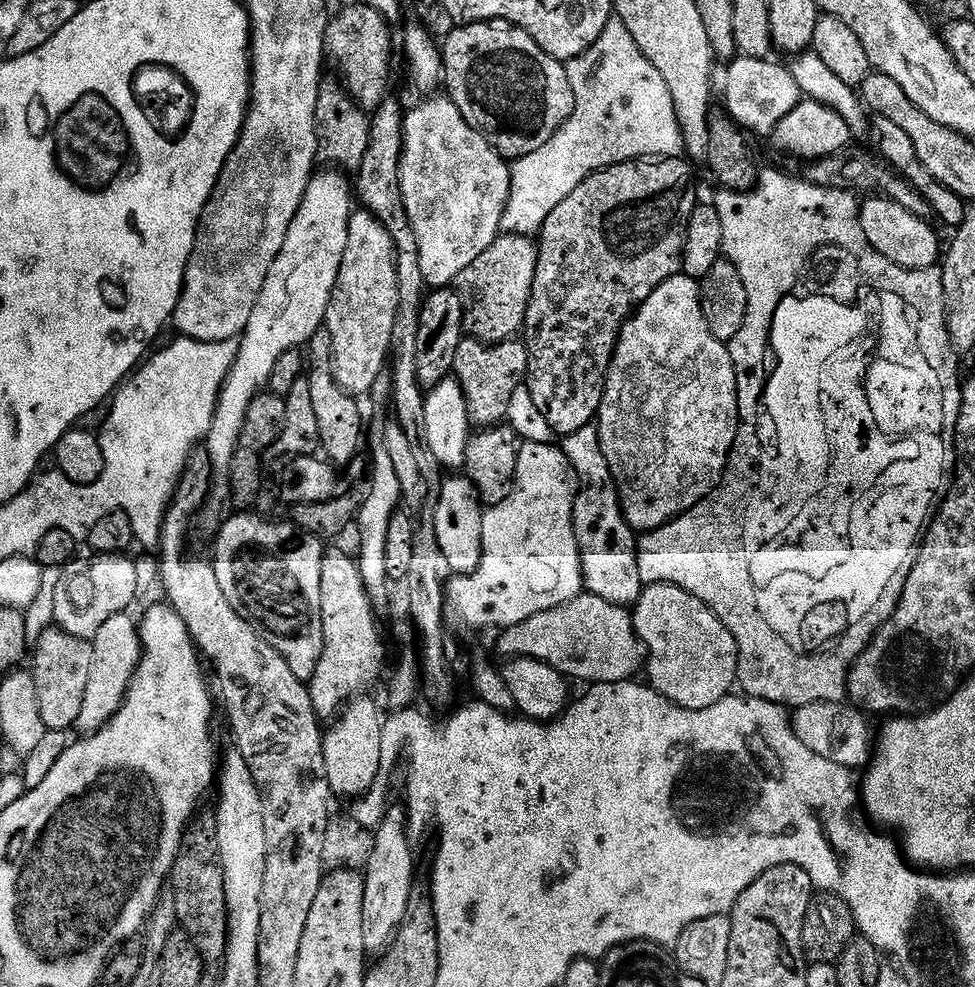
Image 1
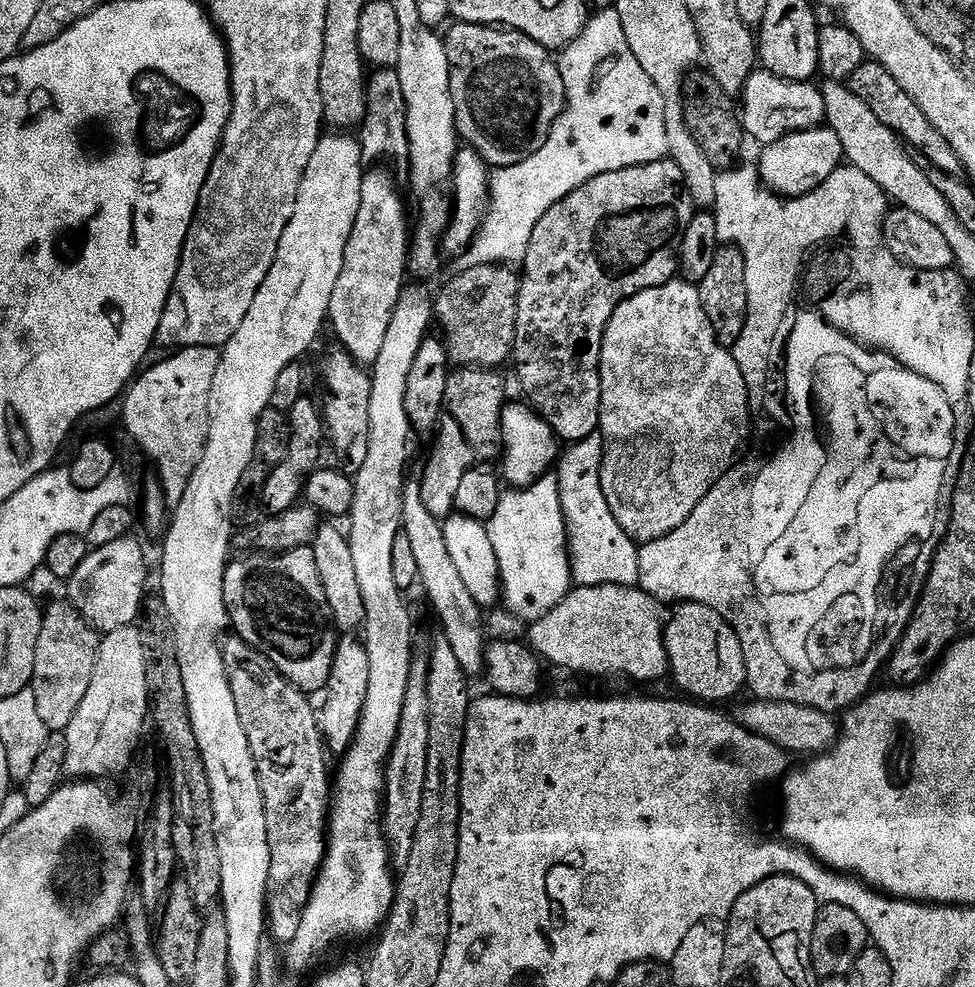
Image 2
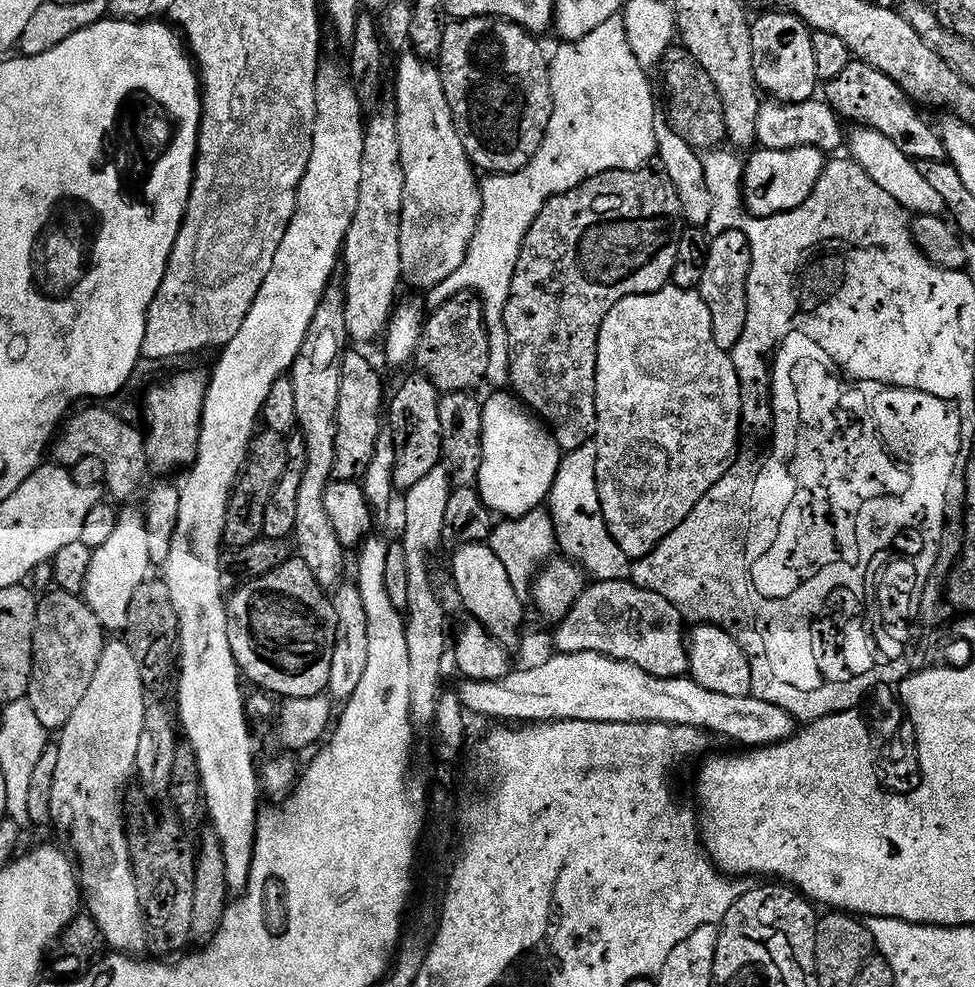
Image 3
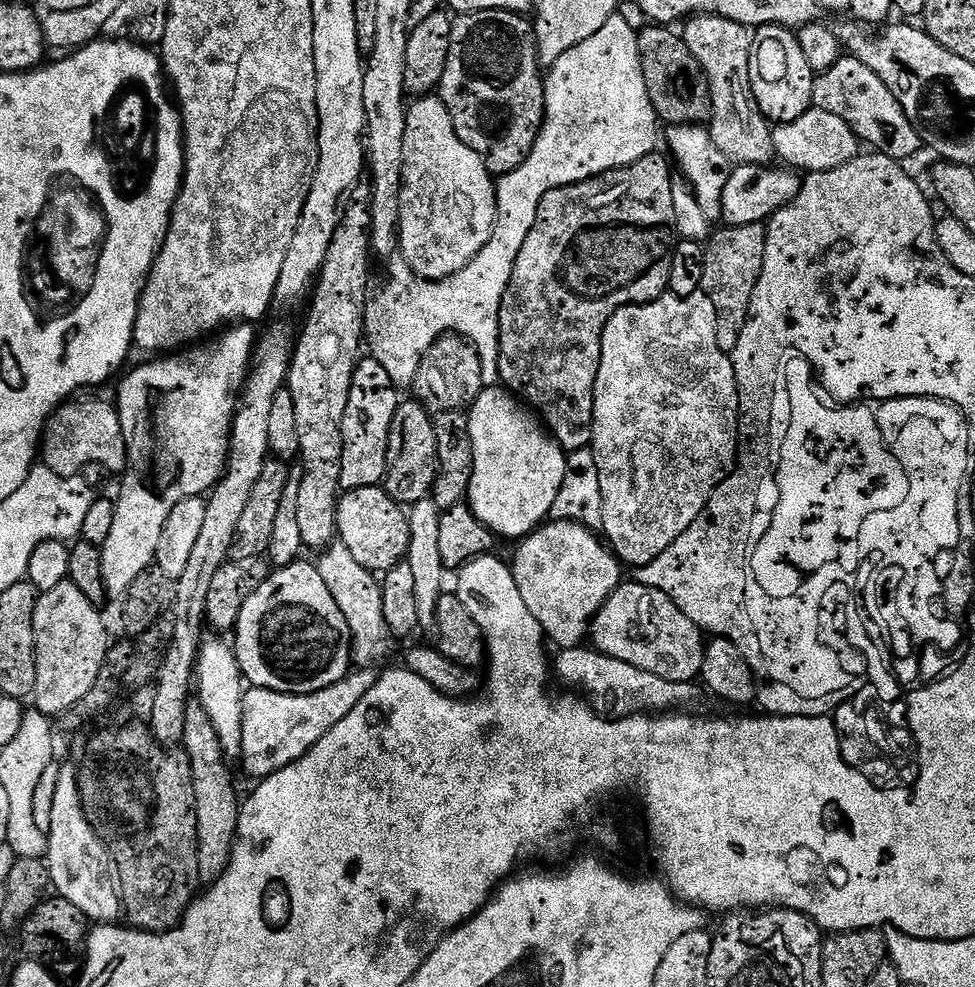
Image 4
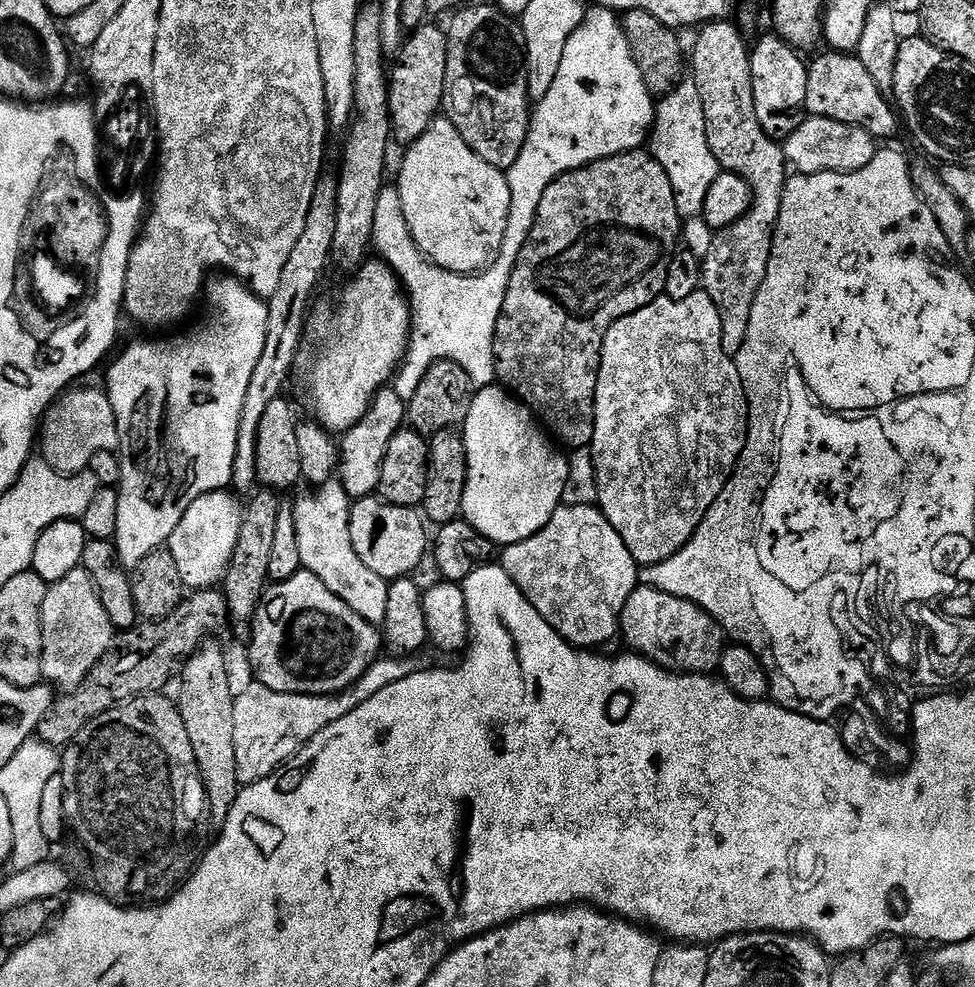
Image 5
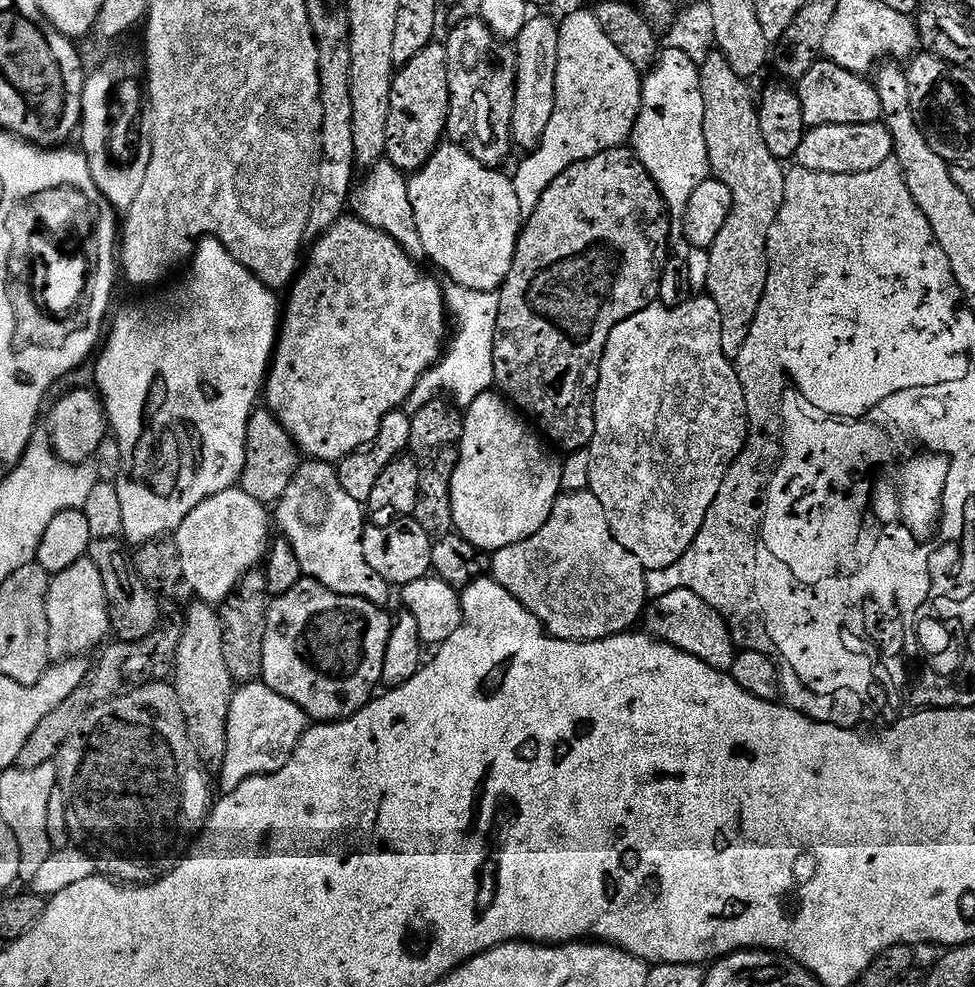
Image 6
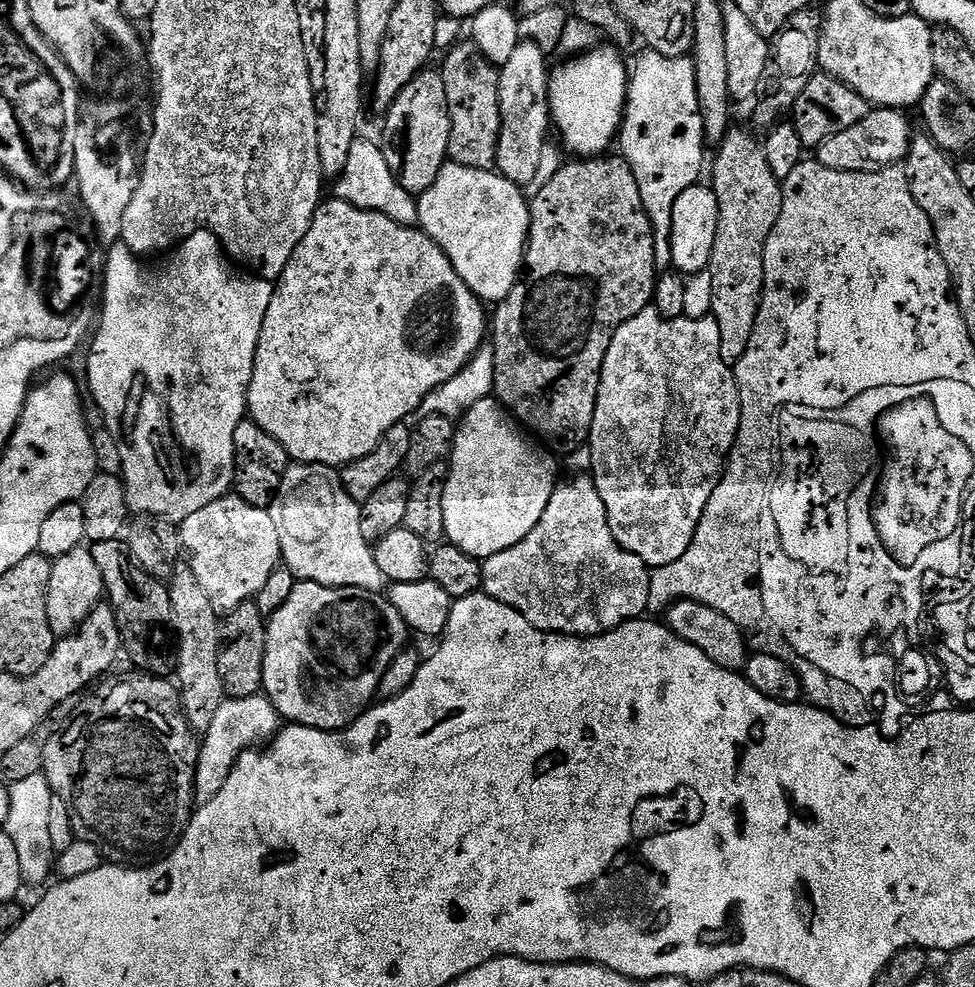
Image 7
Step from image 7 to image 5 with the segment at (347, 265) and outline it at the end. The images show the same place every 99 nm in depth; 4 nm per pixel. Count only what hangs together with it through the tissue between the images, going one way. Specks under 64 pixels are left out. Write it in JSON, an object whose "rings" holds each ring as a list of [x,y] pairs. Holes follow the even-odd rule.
{"rings":[[[376,258],[369,259],[349,280],[352,281],[341,290],[336,305],[333,308],[322,305],[320,317],[317,320],[315,317],[310,324],[310,340],[316,343],[316,357],[308,372],[308,396],[312,399],[315,423],[331,434],[349,432],[364,417],[372,404],[372,397],[395,377],[408,353],[408,341],[412,335],[412,310],[408,298],[400,280],[387,264]]]}

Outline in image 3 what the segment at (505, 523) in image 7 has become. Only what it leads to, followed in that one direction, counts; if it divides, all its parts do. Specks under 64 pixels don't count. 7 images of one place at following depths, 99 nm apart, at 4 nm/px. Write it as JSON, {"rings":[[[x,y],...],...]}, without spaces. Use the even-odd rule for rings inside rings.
{"rings":[[[496,390],[493,396],[483,401],[482,414],[482,466],[478,491],[484,505],[494,514],[501,512],[501,517],[515,518],[537,511],[549,499],[555,476],[559,472],[562,457],[560,443],[552,436],[552,429],[530,411],[523,400],[511,391]]]}

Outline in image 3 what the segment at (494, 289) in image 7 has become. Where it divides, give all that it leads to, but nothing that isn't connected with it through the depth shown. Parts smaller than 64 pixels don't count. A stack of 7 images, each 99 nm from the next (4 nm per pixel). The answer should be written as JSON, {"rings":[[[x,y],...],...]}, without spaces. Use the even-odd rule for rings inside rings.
{"rings":[[[407,54],[400,60],[396,72],[396,121],[398,142],[402,142],[402,166],[404,167],[404,201],[400,219],[400,241],[402,242],[403,283],[412,290],[431,290],[439,284],[451,281],[456,271],[465,267],[468,247],[476,239],[476,227],[480,221],[481,181],[472,160],[462,146],[462,138],[456,129],[439,67],[415,54]]]}

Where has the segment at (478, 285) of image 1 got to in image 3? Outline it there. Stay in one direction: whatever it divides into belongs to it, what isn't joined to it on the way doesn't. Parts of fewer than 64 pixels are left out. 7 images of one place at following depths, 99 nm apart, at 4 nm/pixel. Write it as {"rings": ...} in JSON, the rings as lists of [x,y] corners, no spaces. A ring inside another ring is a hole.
{"rings":[[[461,292],[439,305],[433,312],[427,317],[422,329],[414,357],[415,363],[417,365],[420,363],[419,371],[427,376],[437,392],[471,393],[476,390],[472,388],[487,381],[490,366],[490,346],[484,306],[478,296]]]}

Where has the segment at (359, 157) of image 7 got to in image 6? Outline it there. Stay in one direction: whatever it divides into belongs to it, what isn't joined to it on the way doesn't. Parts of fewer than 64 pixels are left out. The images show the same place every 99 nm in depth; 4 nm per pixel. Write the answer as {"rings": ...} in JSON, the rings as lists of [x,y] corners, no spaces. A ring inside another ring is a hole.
{"rings":[[[387,158],[379,160],[373,168],[363,173],[364,181],[357,183],[354,195],[350,201],[351,211],[355,219],[364,220],[370,226],[390,234],[402,250],[413,258],[424,256],[422,238],[418,238],[418,222],[414,218],[414,206],[410,206],[410,190],[408,189],[409,177],[399,172]]]}

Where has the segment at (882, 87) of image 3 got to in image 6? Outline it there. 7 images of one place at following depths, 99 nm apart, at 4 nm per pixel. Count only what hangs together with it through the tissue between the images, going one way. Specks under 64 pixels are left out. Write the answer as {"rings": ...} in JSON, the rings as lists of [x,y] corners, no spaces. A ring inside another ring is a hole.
{"rings":[[[817,60],[798,81],[798,95],[802,102],[802,118],[805,129],[818,126],[846,126],[847,124],[875,124],[882,117],[882,102],[878,102],[878,90],[871,79],[859,72],[842,70],[834,62]]]}

